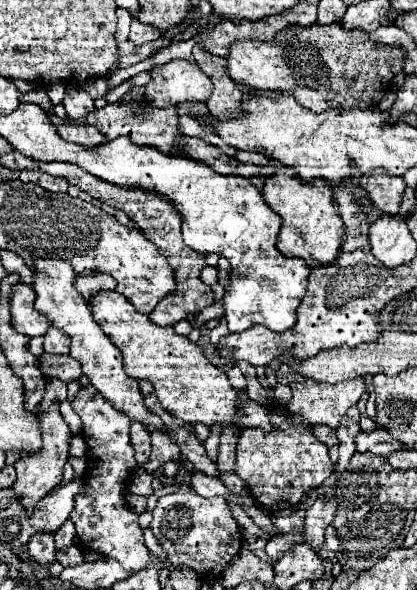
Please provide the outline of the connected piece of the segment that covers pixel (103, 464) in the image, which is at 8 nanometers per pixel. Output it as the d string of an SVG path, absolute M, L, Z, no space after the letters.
M92 386L78 390L76 398L72 400L72 408L82 420L82 436L90 446L86 454L88 488L76 496L76 504L70 514L70 520L76 526L78 544L86 550L94 550L106 558L118 560L128 572L138 572L148 566L150 552L144 544L138 514L132 512L124 500L124 484L130 478L130 470L136 468L132 444L128 444L130 420L120 414L110 402L106 402Z

